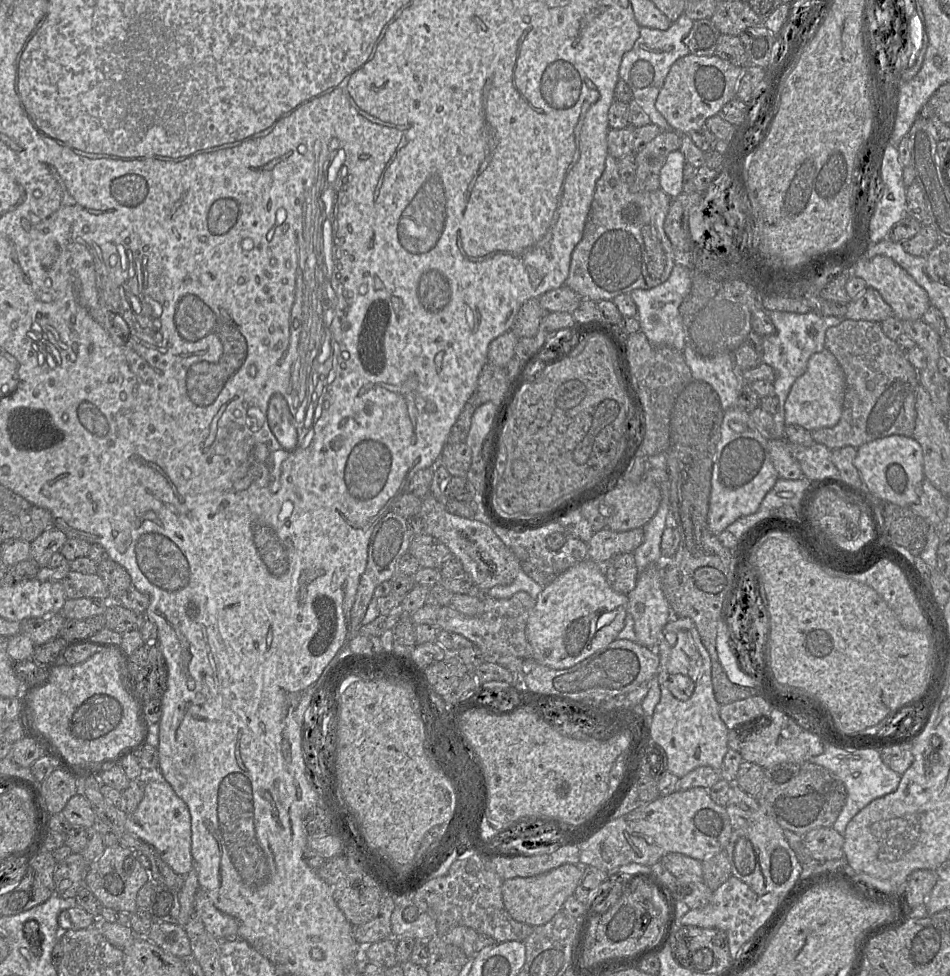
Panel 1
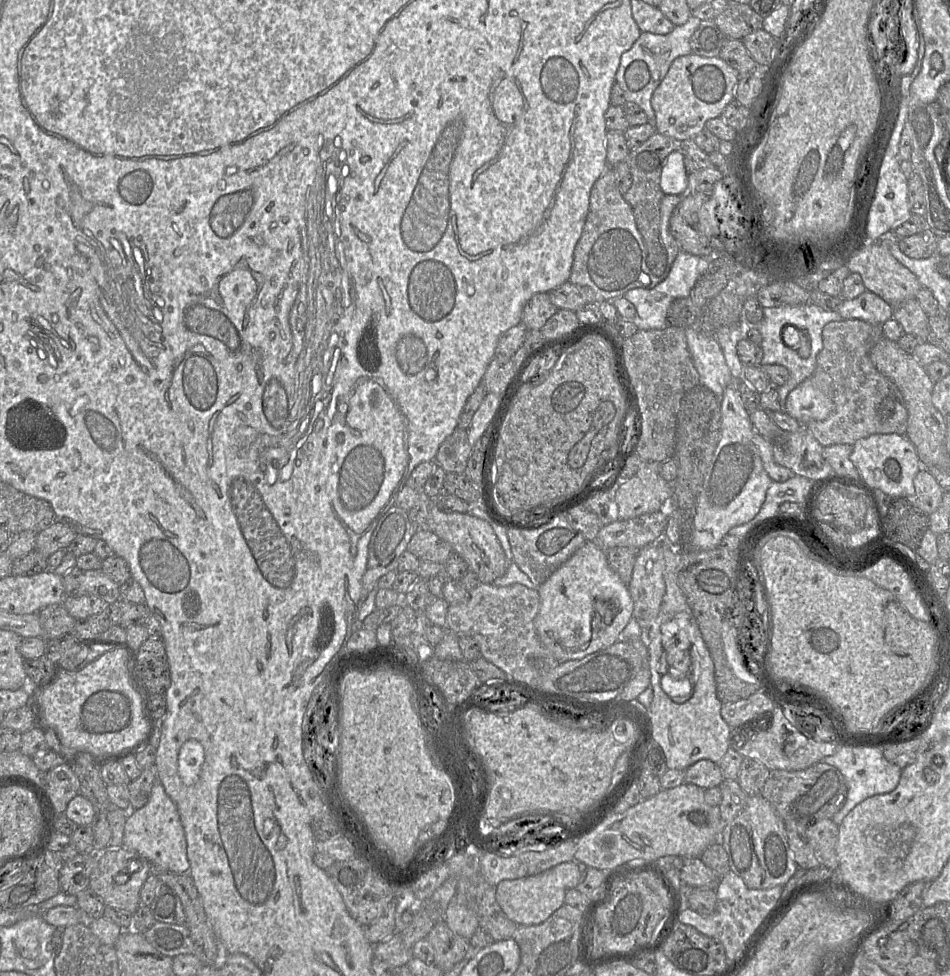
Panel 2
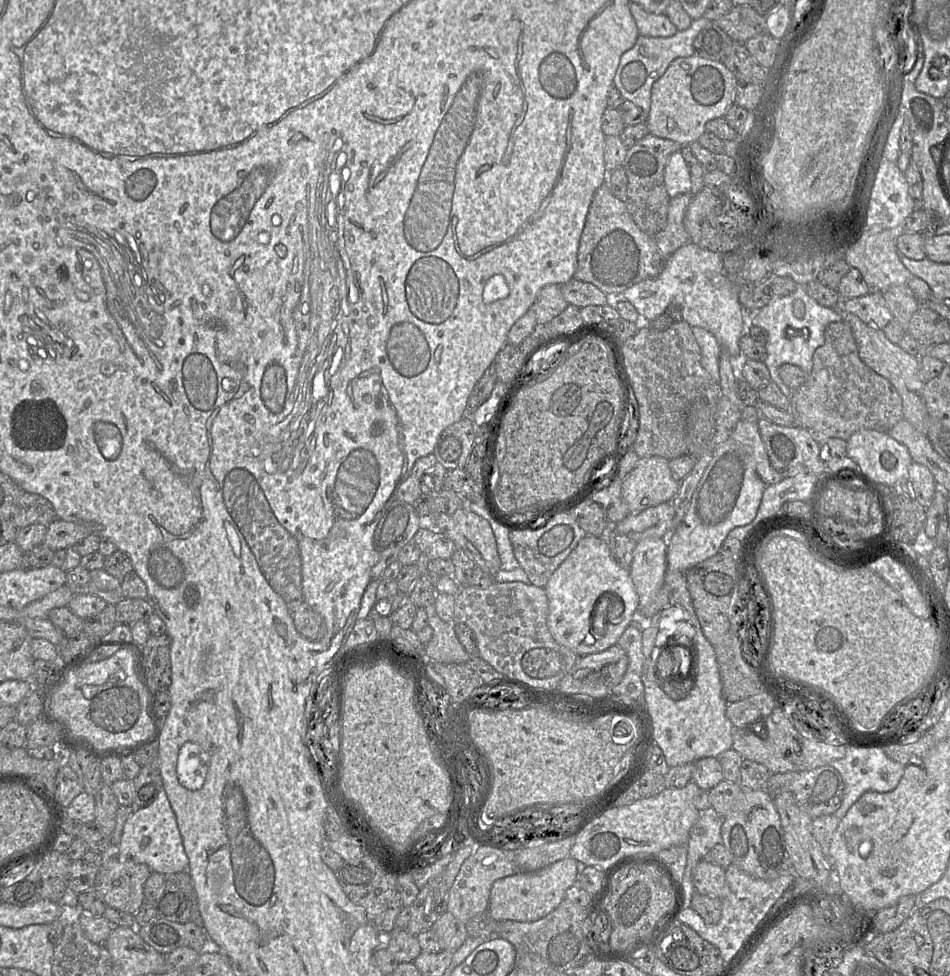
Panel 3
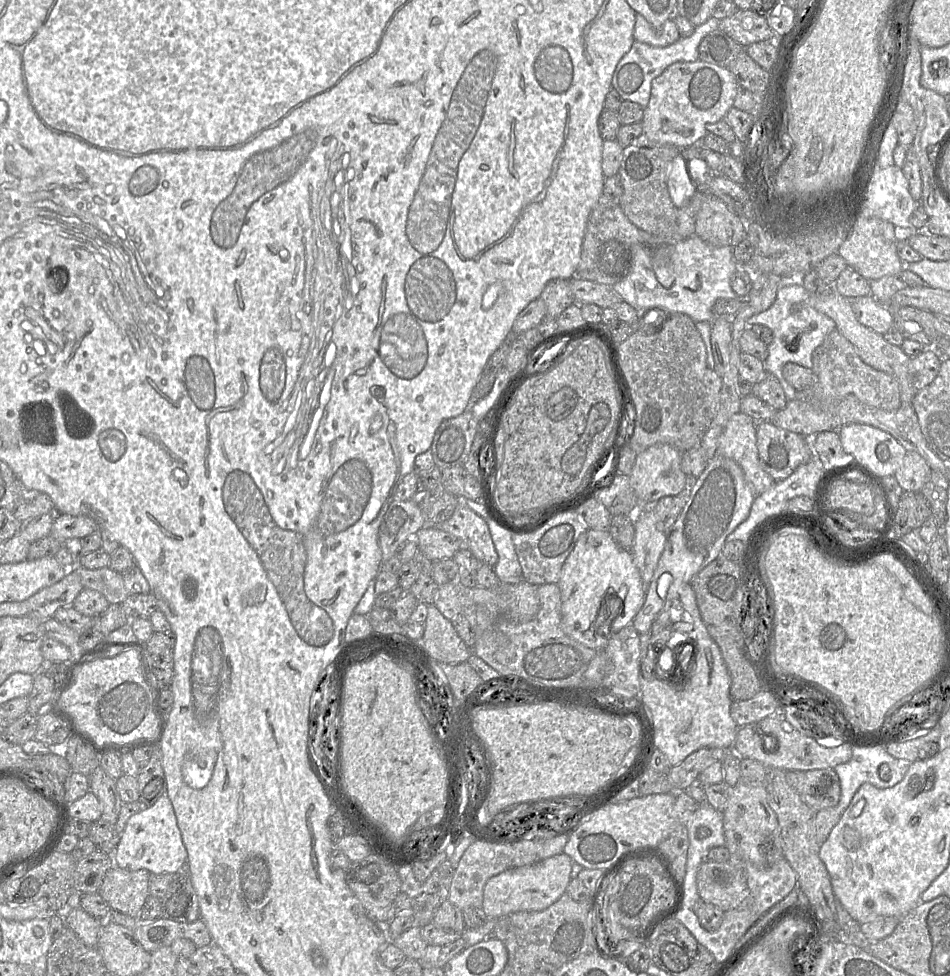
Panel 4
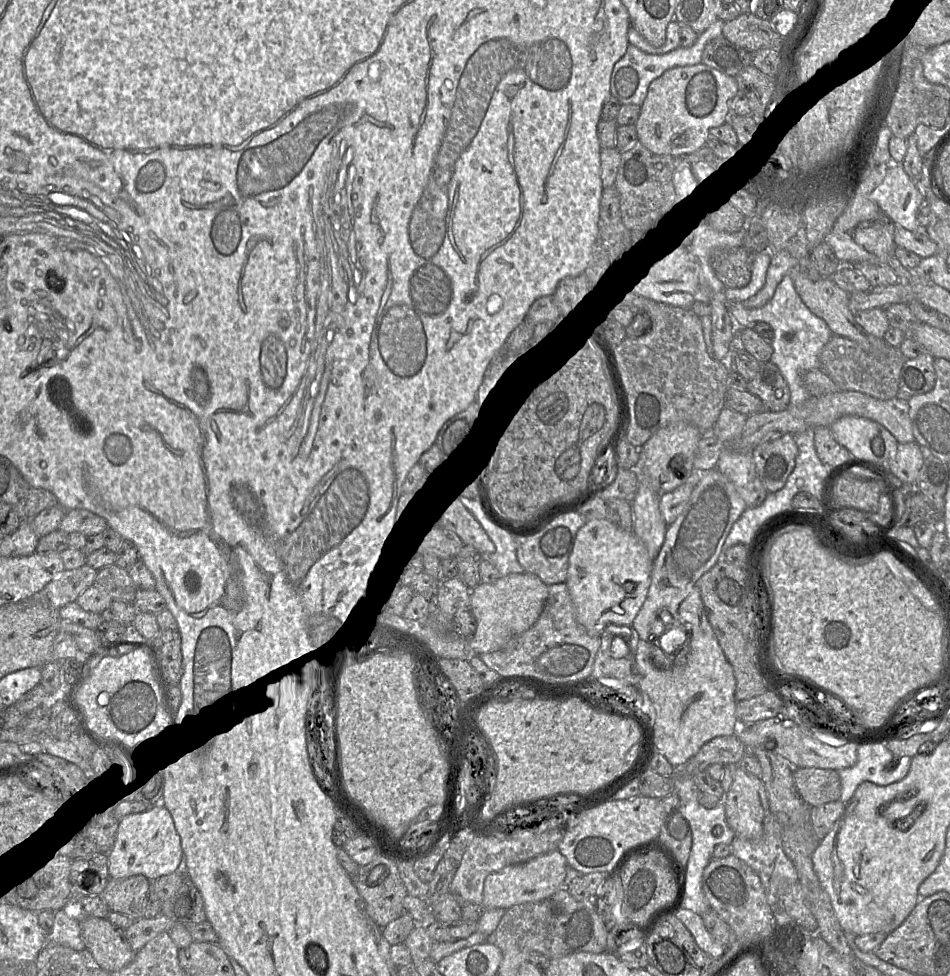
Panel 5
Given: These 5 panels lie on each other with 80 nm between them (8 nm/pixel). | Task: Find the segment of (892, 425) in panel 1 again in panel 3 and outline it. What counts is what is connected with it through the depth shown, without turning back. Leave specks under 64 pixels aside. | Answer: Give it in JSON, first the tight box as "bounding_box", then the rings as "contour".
{"bounding_box":[791,321,902,443],"contour":[[[844,321],[832,322],[824,332],[824,344],[813,354],[813,368],[803,385],[791,395],[791,411],[798,415],[800,425],[806,428],[818,443],[829,438],[840,438],[845,441],[856,431],[869,429],[886,432],[902,420],[902,400],[896,388],[889,380],[868,367],[859,357],[857,345],[851,327]]]}

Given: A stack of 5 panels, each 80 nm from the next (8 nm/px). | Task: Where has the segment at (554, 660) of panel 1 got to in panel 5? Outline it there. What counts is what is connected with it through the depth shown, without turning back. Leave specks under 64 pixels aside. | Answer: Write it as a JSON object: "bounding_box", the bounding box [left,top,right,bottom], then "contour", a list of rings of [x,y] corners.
{"bounding_box":[565,518,653,637],"contour":[[[606,518],[587,521],[578,530],[565,583],[576,620],[590,636],[600,637],[610,624],[632,625],[648,593],[653,561],[633,531],[621,529]]]}

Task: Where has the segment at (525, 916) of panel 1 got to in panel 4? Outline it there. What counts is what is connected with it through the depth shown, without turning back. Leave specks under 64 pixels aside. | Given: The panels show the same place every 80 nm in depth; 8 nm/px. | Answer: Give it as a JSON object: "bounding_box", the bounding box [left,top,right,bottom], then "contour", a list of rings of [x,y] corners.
{"bounding_box":[482,853,573,918],"contour":[[[560,853],[530,865],[510,868],[491,877],[483,890],[482,908],[488,918],[501,918],[521,911],[542,911],[555,903],[571,881],[573,860]]]}

